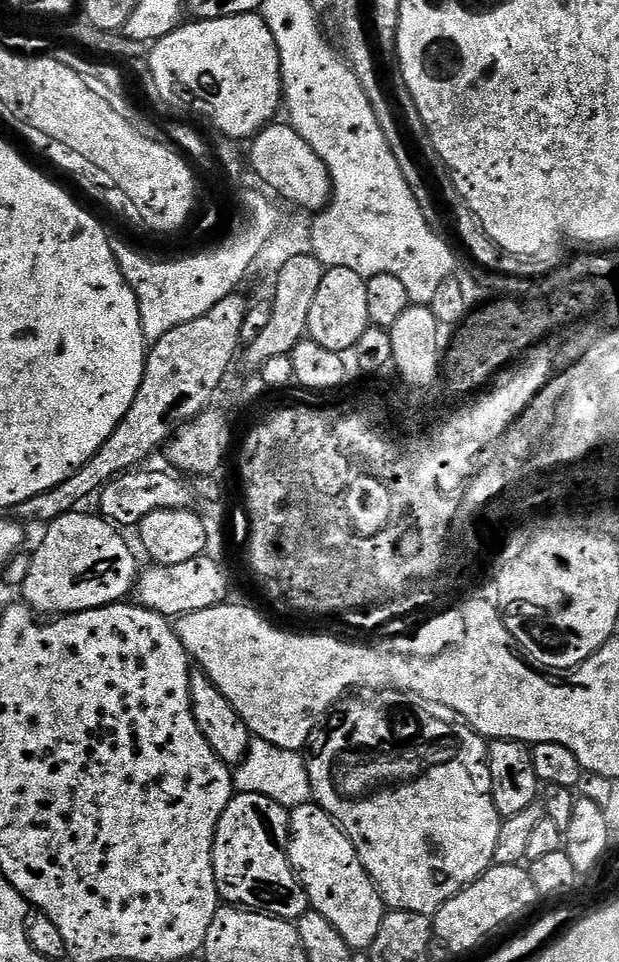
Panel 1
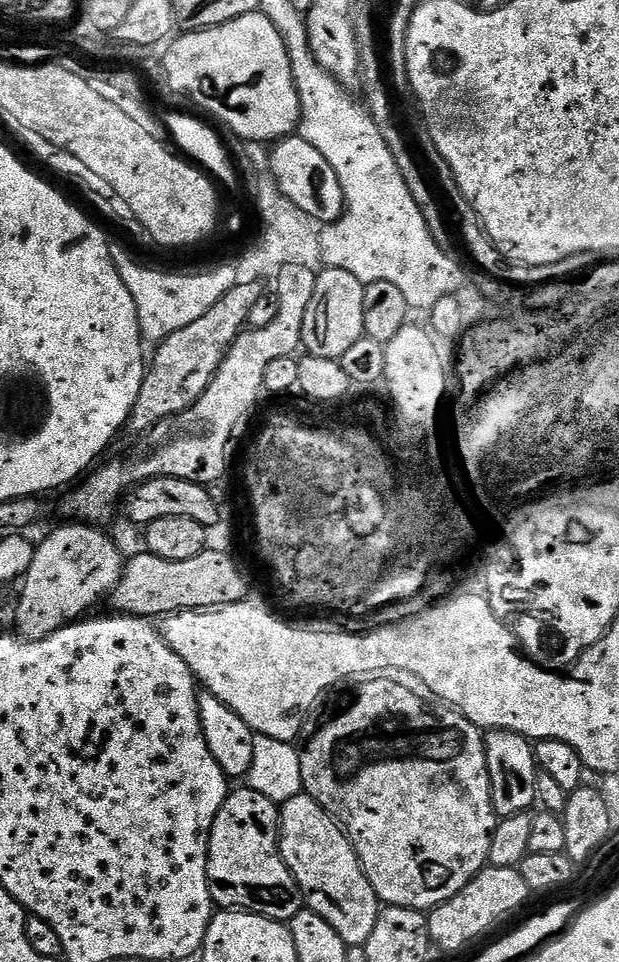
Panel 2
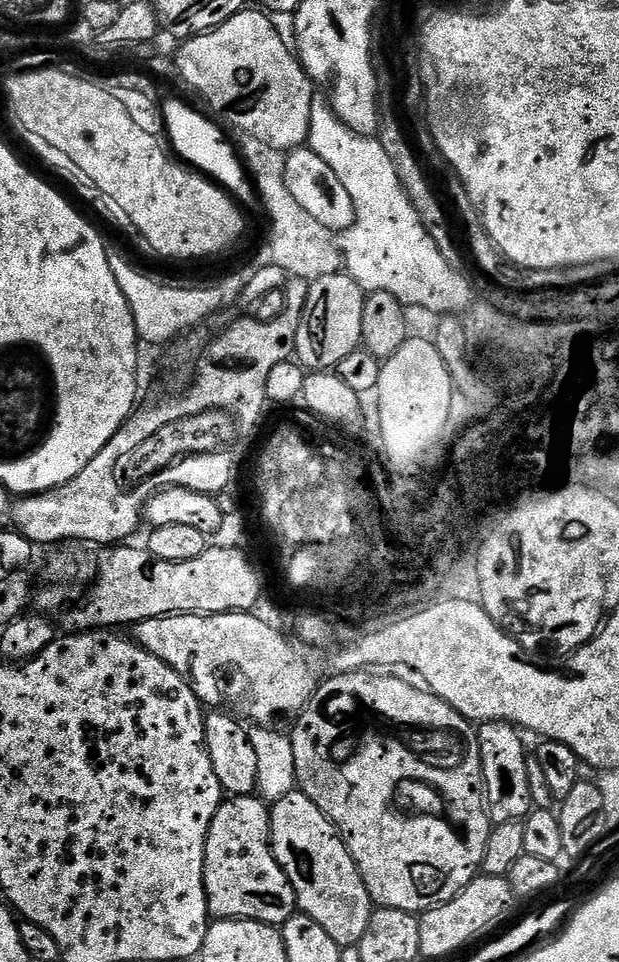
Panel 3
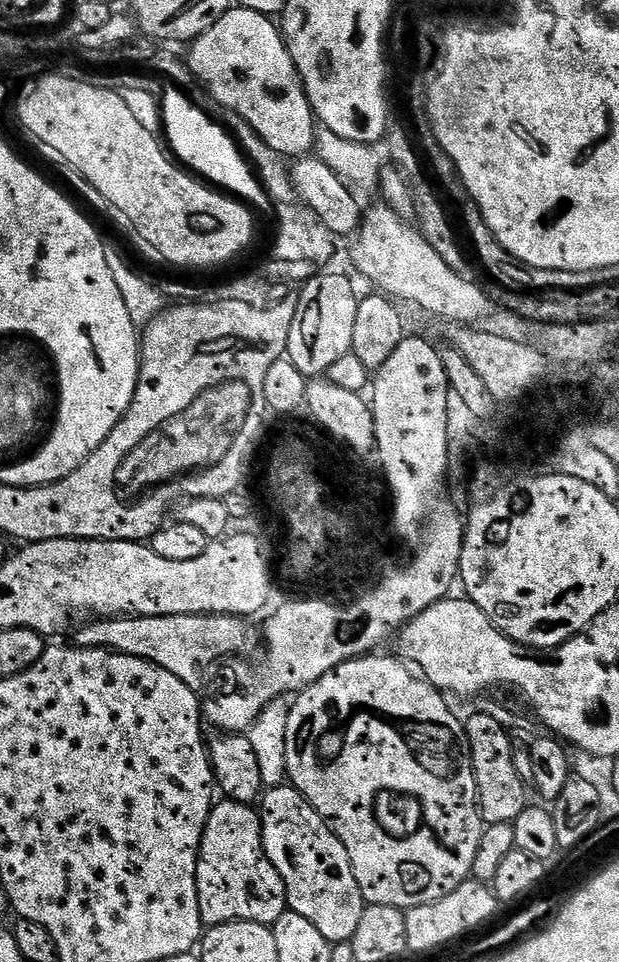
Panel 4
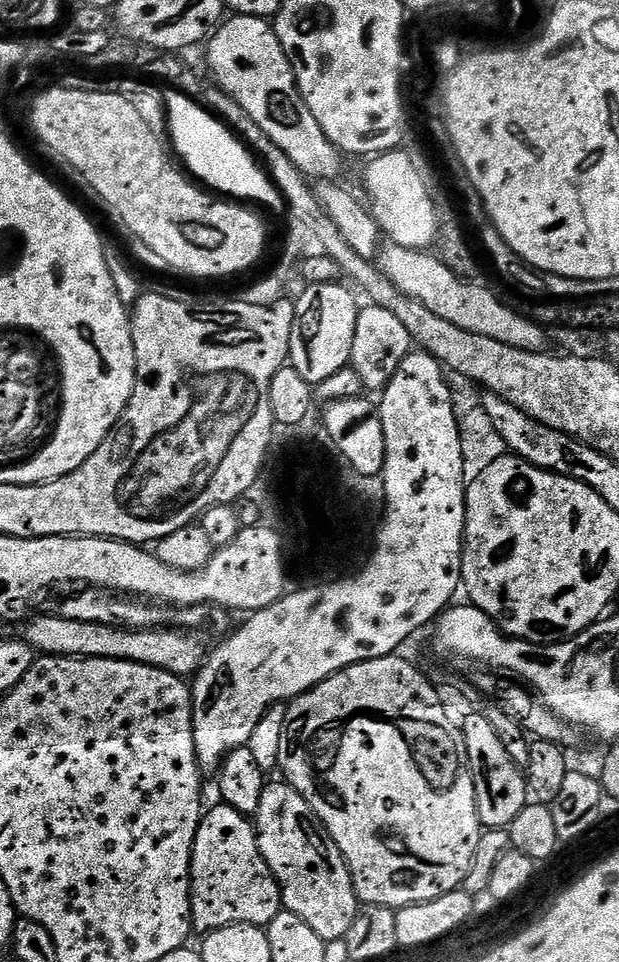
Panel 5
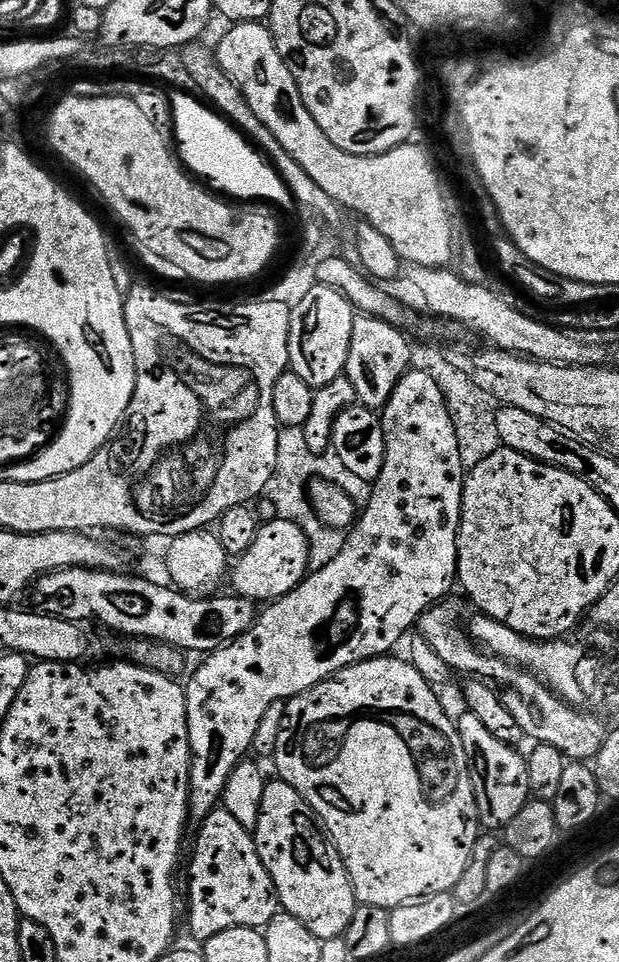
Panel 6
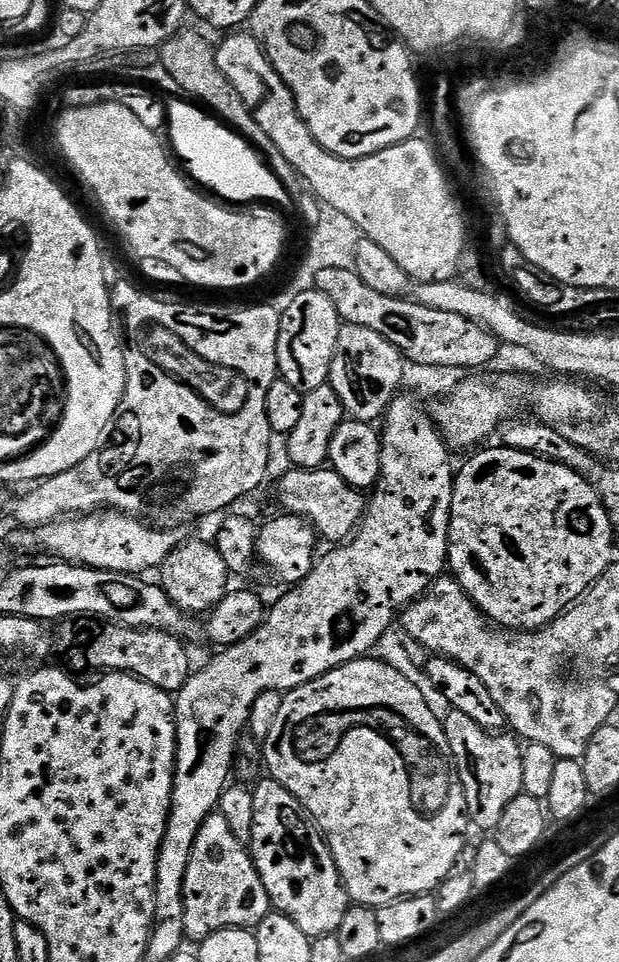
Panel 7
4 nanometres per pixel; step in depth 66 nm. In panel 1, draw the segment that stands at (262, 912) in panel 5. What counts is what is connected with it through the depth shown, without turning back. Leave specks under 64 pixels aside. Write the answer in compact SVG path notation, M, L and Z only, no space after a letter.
M236 792L232 801L226 806L226 810L222 810L222 818L218 818L218 826L214 834L212 865L216 889L225 905L265 912L267 916L293 922L302 913L309 911L308 895L304 893L304 888L298 882L288 861L289 815L289 809L283 808L278 802L262 794L249 792Z

